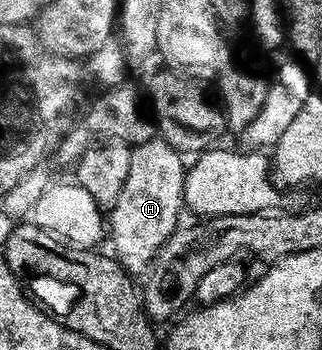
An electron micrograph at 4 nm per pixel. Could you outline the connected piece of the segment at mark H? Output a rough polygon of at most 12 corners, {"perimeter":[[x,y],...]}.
{"perimeter":[[160,137],[131,151],[108,212],[112,254],[150,270],[179,226],[186,164]]}

